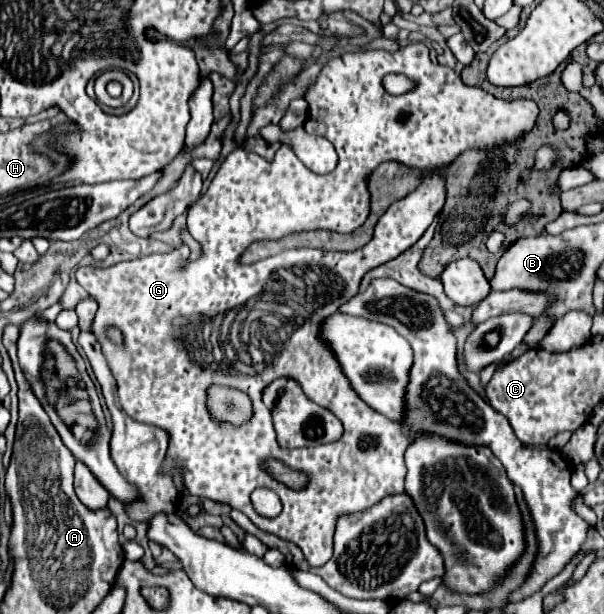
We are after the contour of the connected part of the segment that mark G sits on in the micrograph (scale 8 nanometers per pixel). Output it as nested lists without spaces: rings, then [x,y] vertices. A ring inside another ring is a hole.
[[[409,43],[401,47],[397,53],[371,49],[371,51],[355,51],[333,57],[325,63],[315,83],[309,85],[303,97],[309,103],[309,117],[303,125],[305,131],[327,138],[333,143],[339,155],[339,163],[331,173],[327,175],[313,173],[297,159],[293,149],[287,145],[279,147],[273,163],[265,161],[263,157],[251,151],[241,151],[241,149],[233,151],[219,167],[209,189],[189,207],[187,213],[188,231],[197,236],[195,239],[199,239],[201,245],[201,255],[197,261],[181,269],[179,263],[189,257],[189,249],[179,247],[169,253],[147,255],[115,263],[111,267],[97,267],[97,265],[79,267],[75,277],[79,285],[99,301],[99,309],[91,323],[91,333],[99,339],[101,351],[117,381],[121,407],[131,419],[149,425],[159,425],[169,433],[167,461],[185,467],[183,485],[187,487],[187,491],[195,497],[201,499],[207,497],[215,503],[225,503],[231,509],[239,509],[261,531],[273,533],[279,539],[295,543],[303,551],[307,563],[311,567],[319,567],[325,565],[333,555],[333,533],[339,517],[347,513],[361,513],[389,495],[403,493],[403,483],[407,475],[403,453],[409,445],[399,423],[371,409],[355,393],[349,379],[343,375],[339,361],[331,353],[331,347],[327,347],[327,341],[319,335],[319,327],[323,319],[331,317],[335,311],[339,311],[343,303],[347,303],[357,295],[359,283],[369,269],[395,259],[425,233],[425,229],[431,225],[431,221],[445,203],[445,175],[439,173],[443,167],[453,163],[457,155],[461,155],[465,149],[475,149],[475,147],[487,149],[487,147],[513,143],[513,139],[517,141],[525,131],[531,131],[539,109],[535,101],[529,99],[517,99],[509,103],[485,93],[479,87],[465,85],[453,69],[433,63],[429,59],[429,49],[423,43]],[[387,73],[403,73],[409,79],[415,79],[415,89],[411,93],[397,97],[389,95],[381,85],[381,79]],[[403,111],[409,113],[409,119],[405,123],[399,123],[397,117]],[[383,161],[403,163],[411,169],[419,169],[423,175],[419,187],[413,189],[407,197],[395,201],[387,209],[387,217],[381,217],[377,221],[373,239],[365,247],[351,253],[321,251],[321,249],[289,249],[269,259],[257,261],[253,265],[239,265],[237,259],[253,241],[279,239],[283,235],[303,229],[329,229],[337,233],[351,233],[357,227],[361,227],[369,215],[367,175]],[[227,313],[229,313],[229,329],[233,319],[243,313],[243,323],[247,323],[247,331],[245,333],[241,333],[241,329],[239,333],[235,333],[233,329],[229,331],[225,319]],[[107,327],[117,327],[121,331],[123,335],[121,345],[109,341]],[[279,377],[289,377],[299,381],[303,391],[317,405],[329,409],[345,425],[343,437],[335,443],[303,447],[297,451],[279,447],[273,423],[261,401],[267,383]],[[211,383],[231,385],[249,393],[255,407],[251,421],[247,421],[241,427],[231,427],[229,423],[223,425],[213,423],[205,407],[207,387]],[[269,457],[279,459],[293,469],[307,471],[307,475],[311,477],[307,489],[291,491],[289,487],[267,475],[261,469],[261,461]],[[257,487],[271,487],[279,495],[283,503],[283,513],[279,517],[265,519],[261,515],[253,515],[249,495]]]

